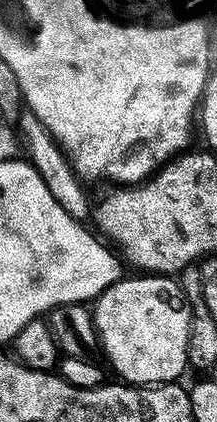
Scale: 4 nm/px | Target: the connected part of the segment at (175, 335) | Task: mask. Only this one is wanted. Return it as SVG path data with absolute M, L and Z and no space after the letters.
M137 273L134 279L129 279L130 277L122 277L117 283L112 283L110 287L105 290L102 295L98 295L95 302L92 304L91 310L93 313L93 320L97 326L97 335L101 339L101 345L99 348L100 354L105 355L104 362L110 363L113 366L113 371L118 380L124 381L129 385L160 385L162 383L171 383L180 380L181 374L187 371L187 364L189 358L187 357L187 341L189 340L189 320L191 318L191 307L187 302L185 303L185 295L181 290L183 290L182 284L178 282L176 278L170 277L168 275L162 275L160 273Z

